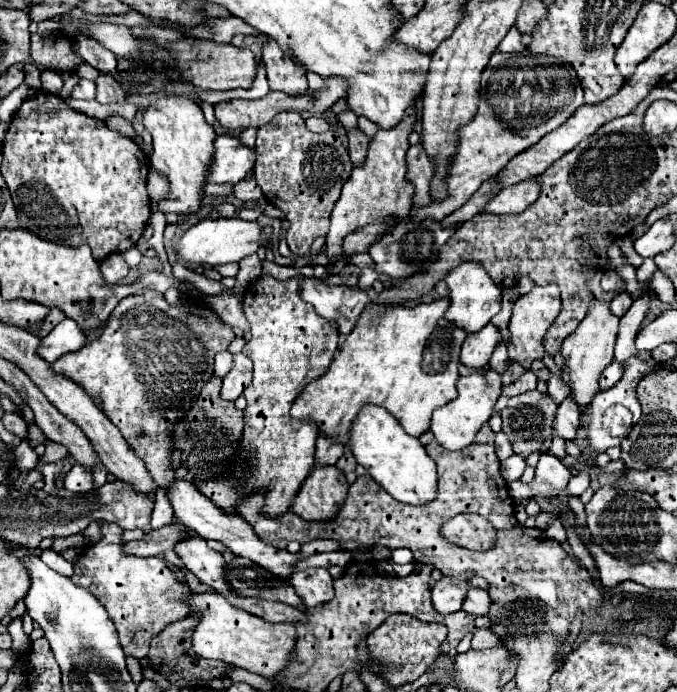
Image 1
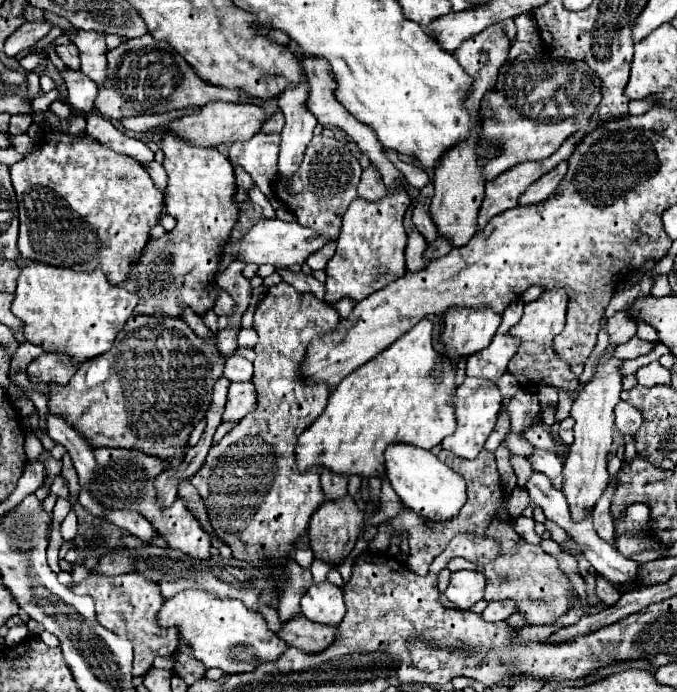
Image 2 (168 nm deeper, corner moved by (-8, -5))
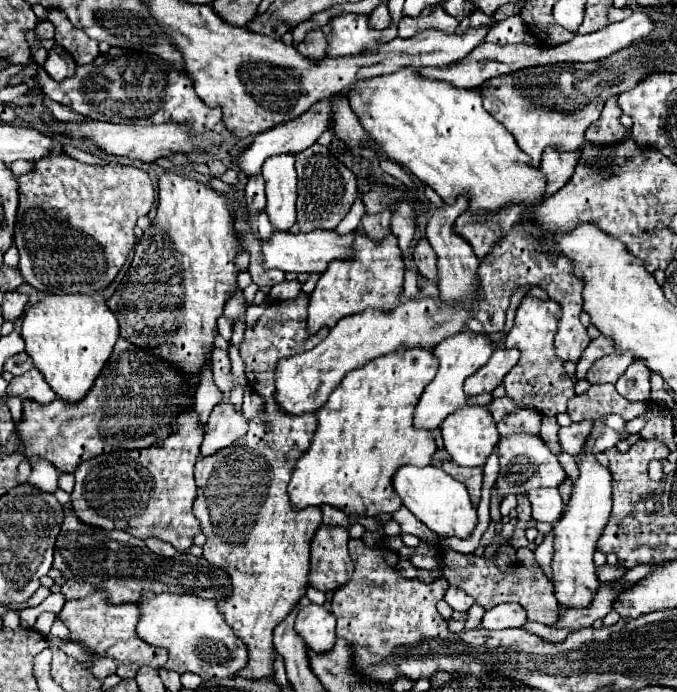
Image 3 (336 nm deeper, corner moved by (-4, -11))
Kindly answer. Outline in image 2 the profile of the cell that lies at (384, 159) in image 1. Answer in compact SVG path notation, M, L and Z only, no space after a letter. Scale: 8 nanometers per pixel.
M404 191L388 193L382 201L376 203L354 199L354 203L350 205L350 209L344 213L342 219L342 231L336 253L326 265L324 287L326 287L328 305L340 301L342 297L362 301L370 293L384 289L398 277L406 275L406 267L404 267L406 231L402 221L408 205L410 205L410 197Z

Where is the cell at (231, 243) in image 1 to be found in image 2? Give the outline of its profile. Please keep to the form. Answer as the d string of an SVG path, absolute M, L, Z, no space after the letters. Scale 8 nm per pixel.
M262 219L258 221L246 235L238 241L230 241L224 251L234 259L242 259L246 263L264 265L270 263L274 267L290 267L296 263L304 263L312 253L320 251L326 245L326 239L312 229L306 229L298 223L286 223L280 219Z

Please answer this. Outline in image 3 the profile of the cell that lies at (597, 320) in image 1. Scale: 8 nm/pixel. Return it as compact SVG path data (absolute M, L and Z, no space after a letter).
M598 417L592 421L592 431L584 441L584 449L580 453L582 461L578 463L580 475L572 483L572 493L568 499L568 507L564 517L556 523L554 527L554 557L552 557L552 571L554 571L554 589L556 589L556 599L560 605L566 607L582 607L590 605L594 587L598 587L598 577L596 577L596 567L592 561L592 555L596 551L596 541L602 535L602 529L610 517L612 509L612 475L608 467L600 465L596 461L596 453L592 453L592 447L596 439L602 435L606 423L604 417Z

